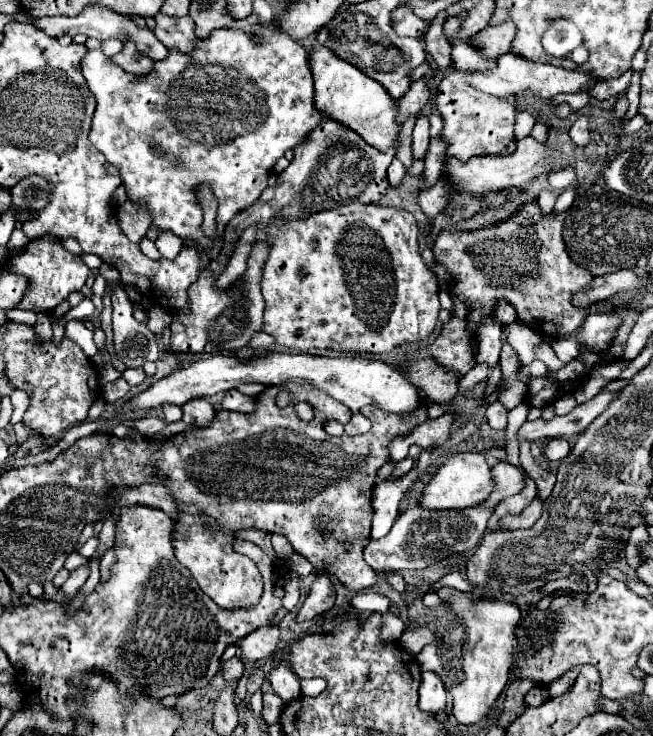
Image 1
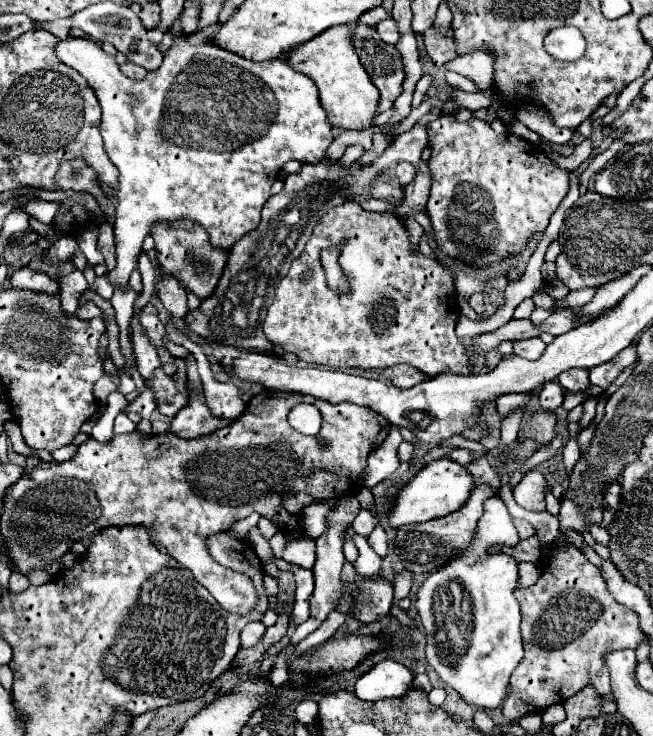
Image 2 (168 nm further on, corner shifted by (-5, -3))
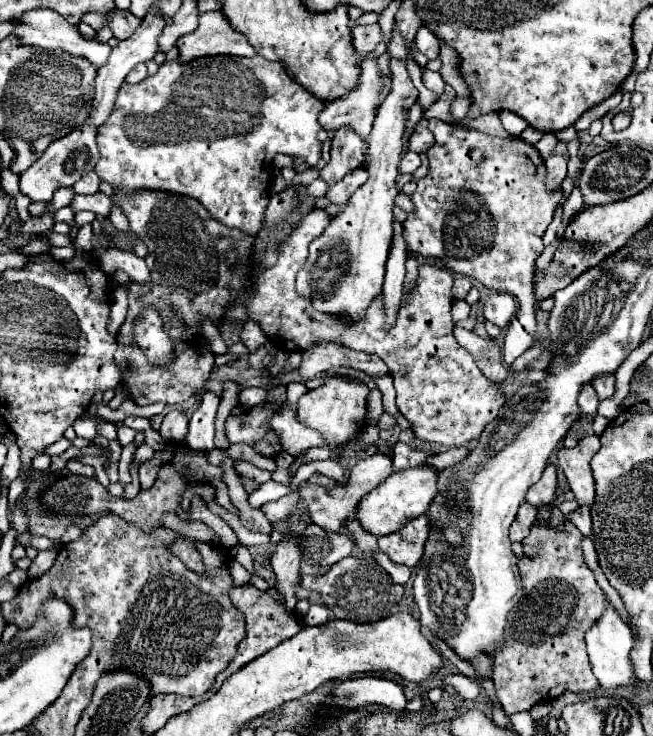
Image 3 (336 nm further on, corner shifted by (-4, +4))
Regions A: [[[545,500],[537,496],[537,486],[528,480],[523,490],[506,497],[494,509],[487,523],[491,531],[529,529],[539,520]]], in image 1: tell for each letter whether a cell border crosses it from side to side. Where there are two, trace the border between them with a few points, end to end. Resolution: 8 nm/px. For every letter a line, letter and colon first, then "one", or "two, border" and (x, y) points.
A: two, border (536, 496), (518, 515), (507, 515), (499, 523), (500, 529)

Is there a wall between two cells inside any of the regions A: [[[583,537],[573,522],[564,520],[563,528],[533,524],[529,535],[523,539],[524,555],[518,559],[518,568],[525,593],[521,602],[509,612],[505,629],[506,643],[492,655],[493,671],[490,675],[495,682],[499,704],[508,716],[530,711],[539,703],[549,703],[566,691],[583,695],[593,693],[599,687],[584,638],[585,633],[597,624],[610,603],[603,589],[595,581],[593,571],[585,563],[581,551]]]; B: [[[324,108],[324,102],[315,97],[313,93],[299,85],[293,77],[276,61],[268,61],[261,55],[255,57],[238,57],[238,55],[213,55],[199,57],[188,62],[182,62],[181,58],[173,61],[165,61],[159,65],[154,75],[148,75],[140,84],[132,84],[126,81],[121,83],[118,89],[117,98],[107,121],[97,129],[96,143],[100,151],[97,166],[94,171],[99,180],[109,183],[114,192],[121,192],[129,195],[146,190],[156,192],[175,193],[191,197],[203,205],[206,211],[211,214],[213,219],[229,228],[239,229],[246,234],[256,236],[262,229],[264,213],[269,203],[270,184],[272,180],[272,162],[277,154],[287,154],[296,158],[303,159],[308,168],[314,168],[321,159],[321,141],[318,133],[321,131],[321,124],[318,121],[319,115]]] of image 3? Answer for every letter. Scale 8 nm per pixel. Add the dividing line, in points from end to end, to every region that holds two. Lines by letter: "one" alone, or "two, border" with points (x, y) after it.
A: one
B: one

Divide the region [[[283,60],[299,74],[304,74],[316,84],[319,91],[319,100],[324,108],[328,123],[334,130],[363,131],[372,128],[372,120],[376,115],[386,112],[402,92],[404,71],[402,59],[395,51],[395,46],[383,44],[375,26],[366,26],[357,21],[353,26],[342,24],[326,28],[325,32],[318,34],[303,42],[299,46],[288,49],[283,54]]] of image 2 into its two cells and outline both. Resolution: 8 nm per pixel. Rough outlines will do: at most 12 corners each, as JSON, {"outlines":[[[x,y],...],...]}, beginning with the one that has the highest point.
{"outlines":[[[353,24],[360,63],[379,91],[376,115],[402,92],[395,46],[375,26]],[[351,25],[282,57],[316,84],[334,130],[372,128],[379,91]]]}

